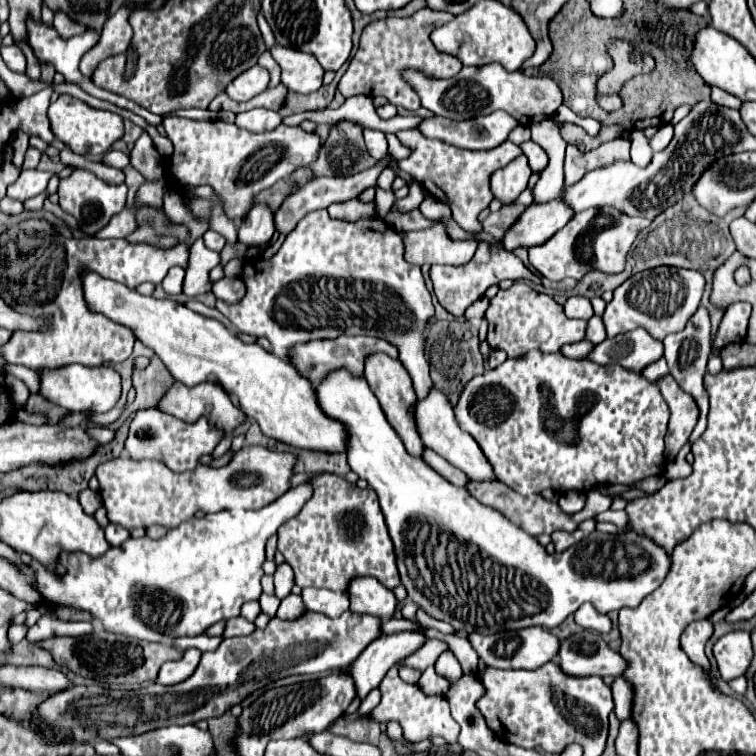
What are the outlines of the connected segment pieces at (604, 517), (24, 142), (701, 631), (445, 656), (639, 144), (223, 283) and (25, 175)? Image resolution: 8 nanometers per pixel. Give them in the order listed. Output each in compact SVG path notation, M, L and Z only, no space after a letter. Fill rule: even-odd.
M608 509L608 511L600 513L598 521L610 521L610 523L614 523L618 527L624 527L628 519L626 519L626 513L624 511L612 511L612 509Z
M17 131L11 140L14 148L14 158L12 161L16 163L16 167L22 167L22 161L24 161L24 155L29 147L29 136L23 131Z
M700 619L694 621L692 625L688 625L682 633L682 649L686 651L686 655L700 667L708 667L708 657L704 653L704 647L708 643L708 639L714 633L714 623L710 619Z
M444 651L444 653L436 659L434 667L436 667L436 673L438 673L438 675L442 675L444 679L448 679L448 683L458 681L458 679L462 677L461 665L458 659L454 657L452 651Z
M632 131L632 163L638 167L646 167L652 159L652 147L644 131Z
M220 279L220 281L216 281L214 285L212 285L212 293L220 299L220 301L224 301L224 303L234 303L234 301L238 301L240 297L244 297L244 293L246 293L246 287L244 287L244 283L240 281L240 279Z
M38 169L22 171L20 177L8 187L8 197L10 197L10 199L24 201L24 199L30 199L30 197L34 197L34 195L38 195L38 193L44 193L50 175L52 175L52 173L38 171Z

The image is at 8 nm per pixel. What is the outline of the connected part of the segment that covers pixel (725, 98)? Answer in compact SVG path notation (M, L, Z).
M712 87L712 101L716 105L724 105L724 107L730 107L730 109L740 109L740 101L736 97L732 97L730 93L718 89L718 87Z

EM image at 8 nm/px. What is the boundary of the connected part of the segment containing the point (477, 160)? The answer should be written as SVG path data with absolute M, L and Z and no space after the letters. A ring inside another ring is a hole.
M408 129L408 131L398 131L396 137L400 139L402 145L410 147L412 153L408 159L398 161L398 167L406 173L410 173L432 197L436 197L438 201L446 203L452 209L452 219L468 233L480 233L482 231L482 223L478 221L478 215L482 209L486 209L492 201L492 191L488 185L488 177L508 165L512 159L516 159L518 155L522 155L520 147L514 145L512 141L504 141L504 145L498 145L496 149L488 149L488 151L466 151L466 149L458 149L452 147L444 141L438 139L426 139L424 135L420 135L418 129Z

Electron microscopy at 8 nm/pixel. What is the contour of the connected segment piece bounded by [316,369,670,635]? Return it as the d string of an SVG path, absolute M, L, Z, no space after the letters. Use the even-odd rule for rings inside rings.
M344 369L334 371L316 387L316 397L324 413L328 413L328 417L338 419L348 427L348 465L360 479L368 481L368 485L376 491L380 499L380 507L386 517L386 525L388 525L388 532L394 544L396 559L398 559L398 571L402 577L402 585L408 591L408 597L418 607L422 607L430 617L450 623L456 631L476 631L482 635L490 635L498 631L516 631L524 627L552 629L560 625L568 615L572 615L582 603L592 603L600 613L618 611L622 607L636 607L666 577L670 569L670 559L666 551L638 533L608 535L608 533L594 531L592 535L584 537L580 543L572 545L564 553L548 555L546 549L538 543L538 539L528 537L528 533L512 525L500 511L482 505L466 489L454 487L452 483L448 483L430 465L426 465L424 459L408 455L400 437L386 421L386 415L364 377L352 377ZM416 519L426 521L428 525L434 525L436 529L446 531L454 535L456 539L464 539L466 543L478 547L486 563L478 575L478 587L474 591L432 593L428 587L416 585L416 581L410 577L408 567L406 567L406 545L408 545L406 533Z

